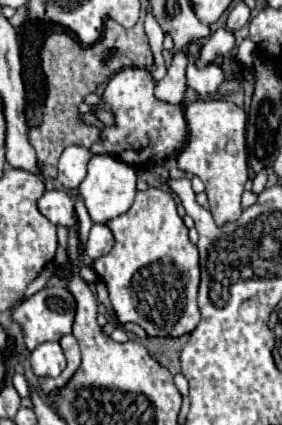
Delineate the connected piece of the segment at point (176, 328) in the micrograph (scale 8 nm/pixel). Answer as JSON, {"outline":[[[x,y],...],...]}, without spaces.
{"outline":[[[163,187],[137,191],[131,209],[111,219],[107,227],[115,237],[115,245],[95,261],[95,271],[109,289],[117,319],[139,323],[151,337],[191,333],[201,319],[197,307],[199,255],[177,213],[173,193]]]}

